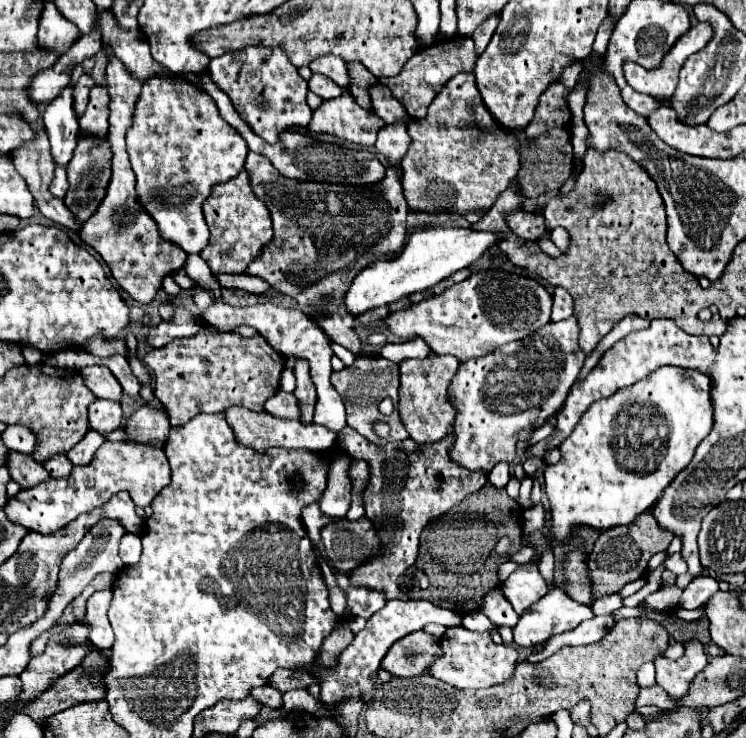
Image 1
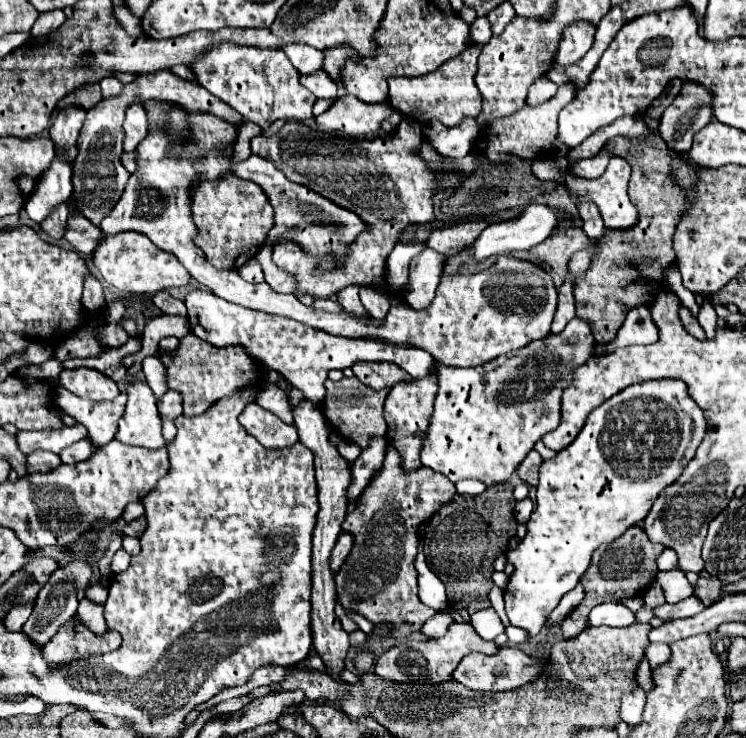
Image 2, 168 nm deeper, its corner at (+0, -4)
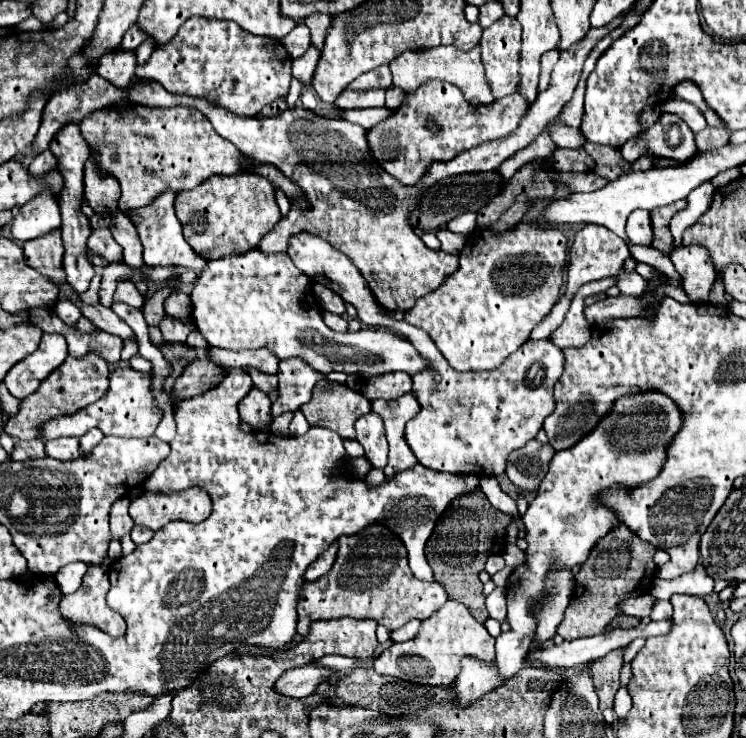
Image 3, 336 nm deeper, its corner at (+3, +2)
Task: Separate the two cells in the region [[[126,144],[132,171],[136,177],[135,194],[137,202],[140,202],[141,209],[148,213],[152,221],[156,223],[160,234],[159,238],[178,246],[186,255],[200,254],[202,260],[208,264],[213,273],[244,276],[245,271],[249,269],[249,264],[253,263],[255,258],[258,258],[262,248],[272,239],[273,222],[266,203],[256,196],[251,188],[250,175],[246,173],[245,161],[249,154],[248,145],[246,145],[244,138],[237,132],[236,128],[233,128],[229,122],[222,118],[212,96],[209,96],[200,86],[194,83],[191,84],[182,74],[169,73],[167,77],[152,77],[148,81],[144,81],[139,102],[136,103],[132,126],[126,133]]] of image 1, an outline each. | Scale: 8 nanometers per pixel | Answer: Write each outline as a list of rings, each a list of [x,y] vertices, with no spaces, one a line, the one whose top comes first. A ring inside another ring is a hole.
[[[169,73],[167,77],[152,77],[144,81],[132,126],[126,133],[126,144],[136,177],[137,202],[156,223],[159,238],[178,246],[186,255],[201,254],[209,242],[209,228],[202,213],[202,203],[210,195],[212,186],[234,178],[245,169],[249,150],[242,135],[222,118],[212,96],[200,86],[191,84],[182,74]]]
[[[242,169],[226,182],[216,183],[202,203],[202,213],[209,228],[209,242],[201,251],[201,258],[213,273],[244,276],[249,264],[261,254],[262,248],[272,239],[273,222],[264,203],[251,188],[250,175]]]

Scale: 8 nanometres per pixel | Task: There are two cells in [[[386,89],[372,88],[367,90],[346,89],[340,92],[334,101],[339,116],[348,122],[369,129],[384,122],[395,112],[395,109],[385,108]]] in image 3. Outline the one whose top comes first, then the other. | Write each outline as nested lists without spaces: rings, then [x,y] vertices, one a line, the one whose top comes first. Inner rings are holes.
[[[372,88],[367,90],[346,89],[340,92],[334,101],[335,109],[366,109],[385,106],[386,89]]]
[[[385,106],[366,109],[339,109],[339,116],[348,122],[361,125],[363,128],[369,129],[373,126],[384,122],[386,118],[395,112],[395,109],[385,108]]]

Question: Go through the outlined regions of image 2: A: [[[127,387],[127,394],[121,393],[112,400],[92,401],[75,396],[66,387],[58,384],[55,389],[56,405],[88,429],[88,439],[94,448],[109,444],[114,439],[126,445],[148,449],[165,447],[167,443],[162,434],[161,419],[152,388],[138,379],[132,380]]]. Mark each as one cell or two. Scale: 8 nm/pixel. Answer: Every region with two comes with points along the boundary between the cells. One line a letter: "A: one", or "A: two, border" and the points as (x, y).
A: two, border (127, 394), (123, 413), (116, 423), (115, 438)

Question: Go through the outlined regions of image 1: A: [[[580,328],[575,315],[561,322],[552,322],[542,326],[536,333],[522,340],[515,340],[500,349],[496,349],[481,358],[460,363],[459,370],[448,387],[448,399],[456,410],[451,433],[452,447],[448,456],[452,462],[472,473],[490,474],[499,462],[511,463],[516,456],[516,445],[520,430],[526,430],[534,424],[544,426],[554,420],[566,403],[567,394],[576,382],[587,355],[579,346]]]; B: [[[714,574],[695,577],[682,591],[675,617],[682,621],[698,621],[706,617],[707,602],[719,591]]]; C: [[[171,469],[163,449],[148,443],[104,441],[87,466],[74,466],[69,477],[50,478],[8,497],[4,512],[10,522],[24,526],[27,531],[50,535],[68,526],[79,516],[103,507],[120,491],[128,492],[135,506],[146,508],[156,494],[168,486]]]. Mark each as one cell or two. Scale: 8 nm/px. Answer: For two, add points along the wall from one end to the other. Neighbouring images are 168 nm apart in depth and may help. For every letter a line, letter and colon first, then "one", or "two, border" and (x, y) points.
A: one
B: two, border (706, 603), (694, 609), (678, 607)
C: one

